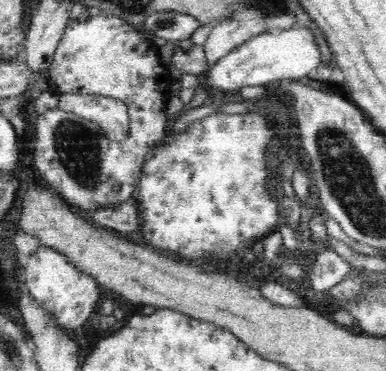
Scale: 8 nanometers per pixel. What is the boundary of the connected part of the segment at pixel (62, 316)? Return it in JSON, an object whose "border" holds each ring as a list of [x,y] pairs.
{"border":[[[41,244],[35,253],[23,258],[24,280],[29,292],[37,298],[39,304],[49,308],[62,328],[81,329],[97,309],[101,299],[99,282],[77,268],[65,254],[59,250]]]}

